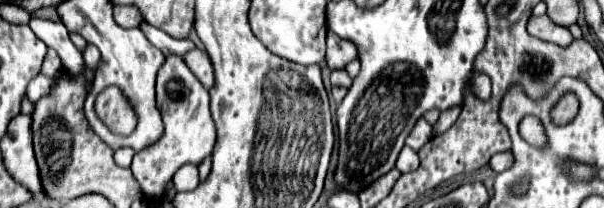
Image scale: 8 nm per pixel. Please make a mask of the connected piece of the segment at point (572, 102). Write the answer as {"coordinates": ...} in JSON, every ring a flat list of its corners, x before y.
{"coordinates":[[573,93,565,94,551,111,552,121,562,125,575,118,579,110,579,102]]}

